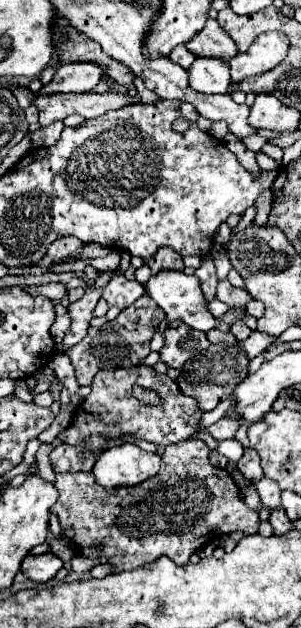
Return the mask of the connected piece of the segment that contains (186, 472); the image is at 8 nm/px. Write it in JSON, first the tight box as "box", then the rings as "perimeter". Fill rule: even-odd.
{"box":[50,439,260,571],"perimeter":[[[188,439],[182,443],[168,445],[162,455],[160,471],[132,487],[118,487],[118,489],[104,489],[94,483],[92,473],[62,473],[56,477],[54,487],[58,489],[58,501],[52,505],[50,513],[56,513],[60,519],[62,529],[68,537],[72,537],[84,551],[86,557],[106,557],[108,563],[116,567],[116,571],[130,571],[142,567],[146,563],[156,561],[158,557],[166,555],[176,565],[188,565],[190,555],[196,553],[206,543],[214,541],[216,537],[244,531],[244,535],[254,535],[258,531],[260,519],[254,509],[242,503],[242,495],[234,479],[228,471],[212,467],[208,461],[210,449],[202,439]],[[94,545],[104,545],[100,553],[94,553]]]}

